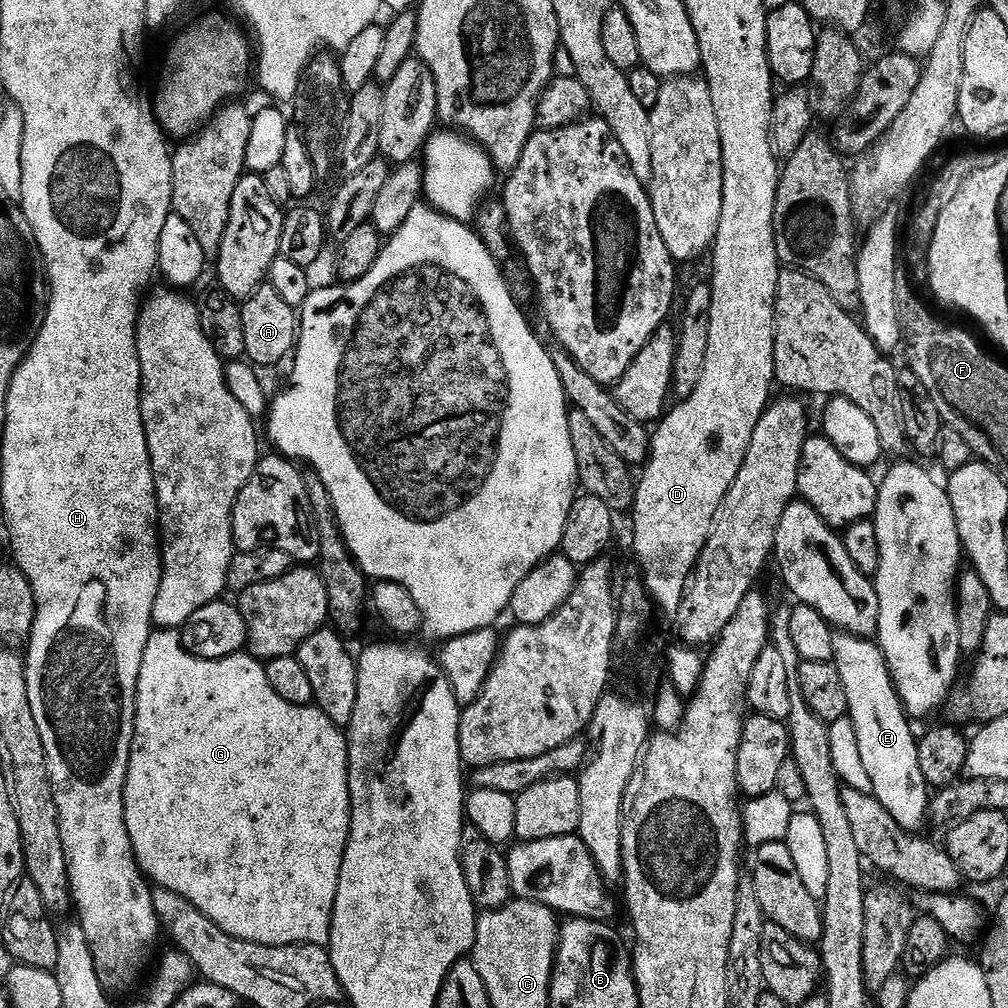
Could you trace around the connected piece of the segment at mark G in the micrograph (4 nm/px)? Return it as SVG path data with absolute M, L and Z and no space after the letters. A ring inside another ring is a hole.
M153 631L146 654L142 654L142 670L138 674L136 733L128 763L128 781L124 787L124 813L132 849L145 877L153 885L186 898L190 906L198 906L198 910L202 910L210 922L226 930L226 934L262 946L327 945L332 933L334 902L338 898L338 882L352 821L348 738L338 725L322 714L320 708L294 706L278 698L278 694L274 694L274 686L270 686L267 667L255 656L241 654L221 660L194 658L182 646L179 631Z

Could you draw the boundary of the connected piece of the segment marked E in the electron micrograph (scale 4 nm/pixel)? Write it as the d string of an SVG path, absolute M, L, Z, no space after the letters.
M840 632L834 635L834 654L838 674L842 674L842 686L846 690L848 703L847 719L856 726L858 734L858 754L862 754L862 762L866 766L866 774L870 774L872 783L871 795L890 810L890 818L898 822L898 826L906 832L915 833L923 826L924 820L930 816L930 789L928 783L922 778L922 766L918 766L918 736L912 733L913 721L904 711L904 703L896 693L896 684L892 675L888 673L888 663L884 657L879 643L875 639L862 636L851 636L849 632Z

